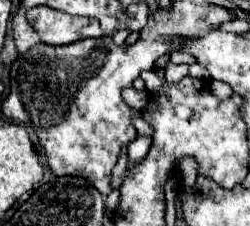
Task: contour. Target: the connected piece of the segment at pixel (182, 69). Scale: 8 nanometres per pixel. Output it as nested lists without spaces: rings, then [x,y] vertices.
[[[168,62],[168,64],[166,64],[166,68],[164,68],[164,74],[166,74],[166,82],[176,84],[176,82],[180,82],[180,80],[188,74],[188,66],[186,66],[186,64],[176,66],[176,64]]]

